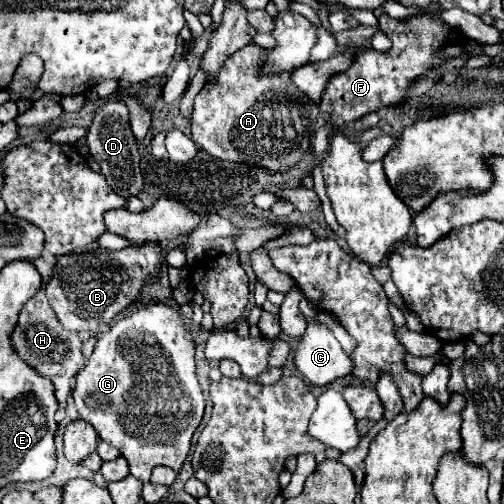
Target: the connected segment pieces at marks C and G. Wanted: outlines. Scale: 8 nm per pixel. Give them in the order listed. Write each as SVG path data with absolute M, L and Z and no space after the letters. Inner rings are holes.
M302 299L302 301L300 301L300 311L302 311L302 313L306 315L306 319L308 319L308 329L306 329L304 337L300 339L296 351L294 351L294 365L296 365L296 369L300 371L300 375L302 375L312 387L326 387L326 385L332 383L334 379L348 375L348 373L352 371L352 361L350 361L350 357L342 351L338 339L336 339L324 325L320 325L320 323L314 321L314 315L316 315L318 311L310 305L308 299Z
M144 305L130 317L120 319L106 333L98 335L96 349L88 359L88 365L78 373L76 387L72 391L76 409L84 421L88 421L98 437L126 457L130 473L142 483L148 481L150 473L158 465L182 469L188 457L192 435L204 417L204 393L196 375L194 341L190 327L180 319L180 313L166 305Z

